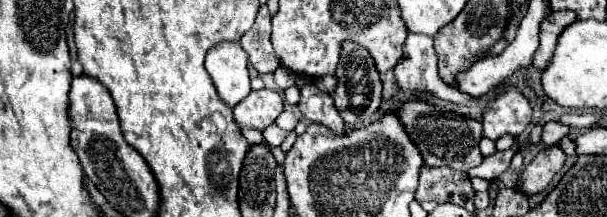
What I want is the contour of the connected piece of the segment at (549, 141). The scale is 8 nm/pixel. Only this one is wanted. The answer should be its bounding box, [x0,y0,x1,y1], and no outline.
[541,122,570,146]

